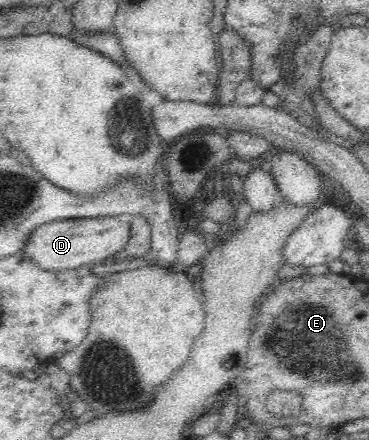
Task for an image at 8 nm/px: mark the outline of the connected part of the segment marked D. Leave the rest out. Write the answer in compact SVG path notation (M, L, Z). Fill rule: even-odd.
M117 216L75 218L43 224L33 229L20 251L37 263L39 268L58 272L77 269L88 264L99 264L106 257L121 251L127 239L129 239L129 224L119 223Z

